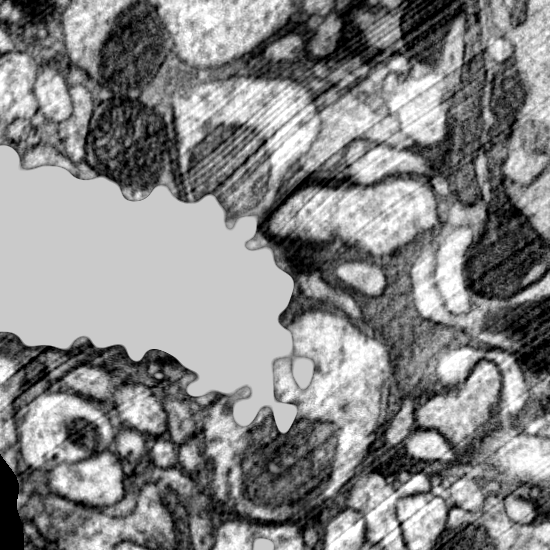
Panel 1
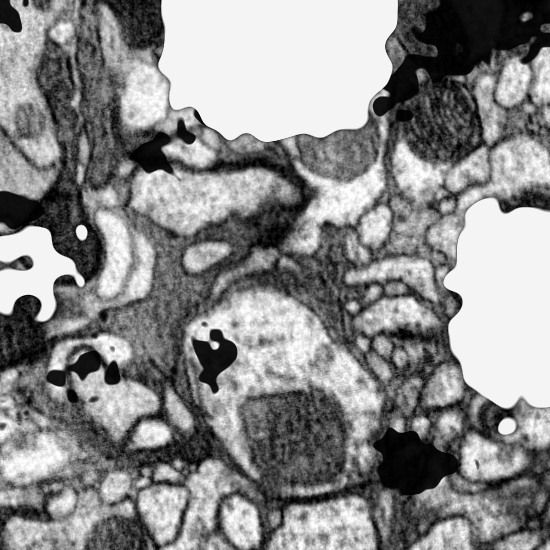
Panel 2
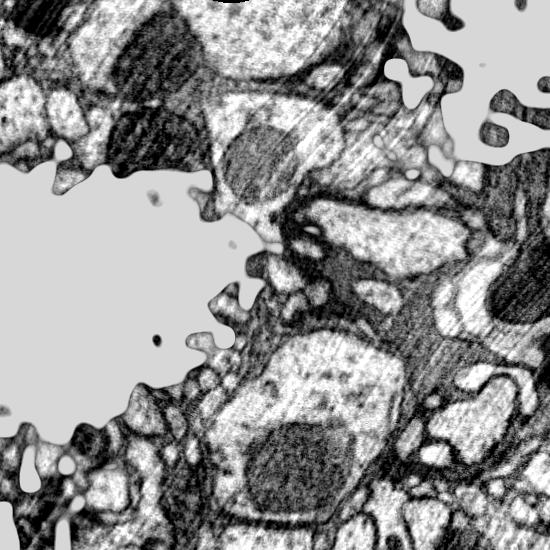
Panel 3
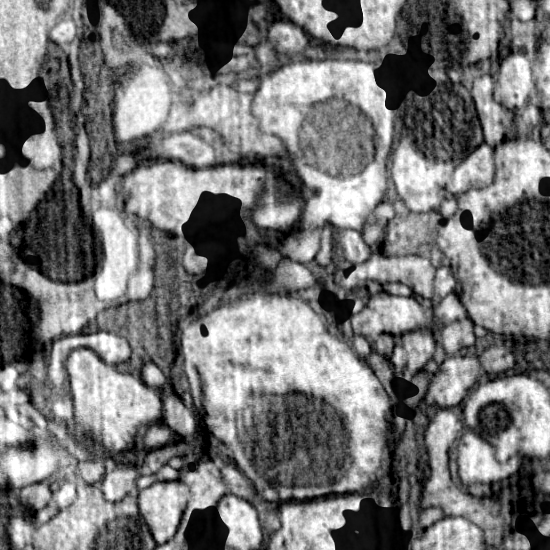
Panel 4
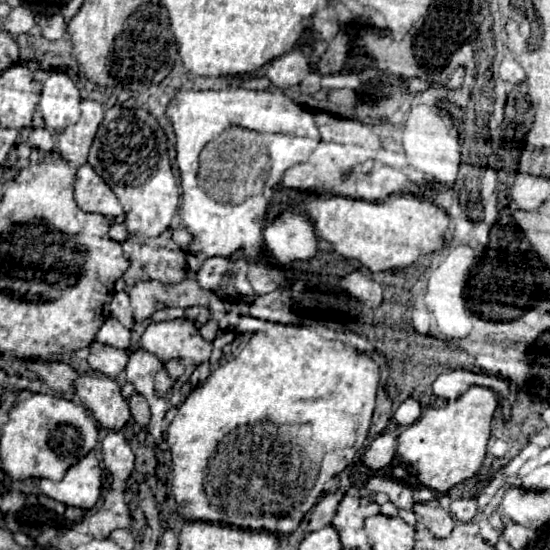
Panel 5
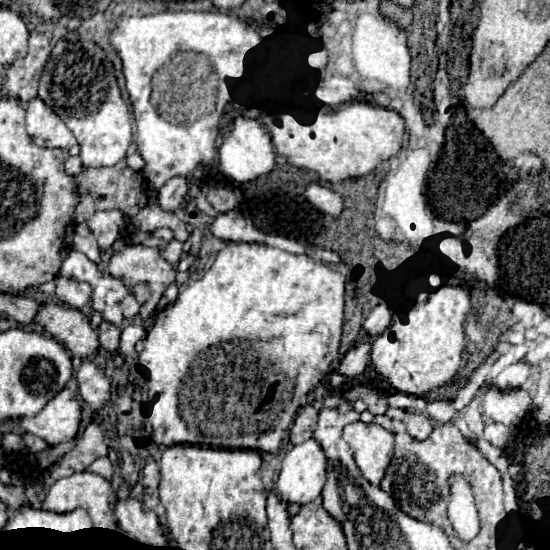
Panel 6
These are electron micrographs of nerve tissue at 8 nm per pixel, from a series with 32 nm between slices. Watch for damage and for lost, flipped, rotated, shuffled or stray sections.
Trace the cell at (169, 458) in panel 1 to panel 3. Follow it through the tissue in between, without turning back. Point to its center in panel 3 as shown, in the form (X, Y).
(170, 454)

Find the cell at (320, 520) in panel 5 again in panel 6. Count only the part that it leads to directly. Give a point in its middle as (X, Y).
(304, 425)

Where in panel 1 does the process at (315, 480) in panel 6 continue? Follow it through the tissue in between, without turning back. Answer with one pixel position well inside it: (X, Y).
(343, 535)

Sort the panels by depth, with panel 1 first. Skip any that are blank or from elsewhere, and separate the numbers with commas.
1, 2, 3, 4, 5, 6

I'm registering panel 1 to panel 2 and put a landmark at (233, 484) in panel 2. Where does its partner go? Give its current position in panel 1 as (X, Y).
(351, 499)

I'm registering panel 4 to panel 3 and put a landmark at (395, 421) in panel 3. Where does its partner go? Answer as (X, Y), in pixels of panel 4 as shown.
(194, 395)

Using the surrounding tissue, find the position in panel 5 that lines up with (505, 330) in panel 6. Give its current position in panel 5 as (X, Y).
(533, 434)

